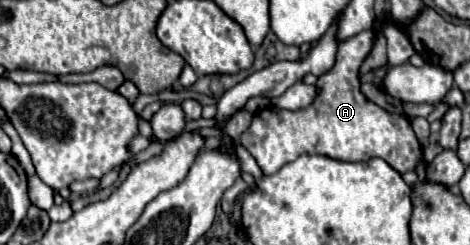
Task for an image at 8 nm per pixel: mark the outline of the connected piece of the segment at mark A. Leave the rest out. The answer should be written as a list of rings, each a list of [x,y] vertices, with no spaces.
[[[354,38],[338,46],[336,64],[328,74],[318,78],[318,96],[308,108],[290,112],[270,106],[252,118],[250,128],[240,136],[240,144],[256,158],[264,174],[276,174],[284,164],[296,160],[304,152],[344,162],[382,158],[402,174],[416,170],[422,160],[422,148],[410,120],[400,114],[386,112],[360,92],[360,82],[352,78],[352,52]]]

